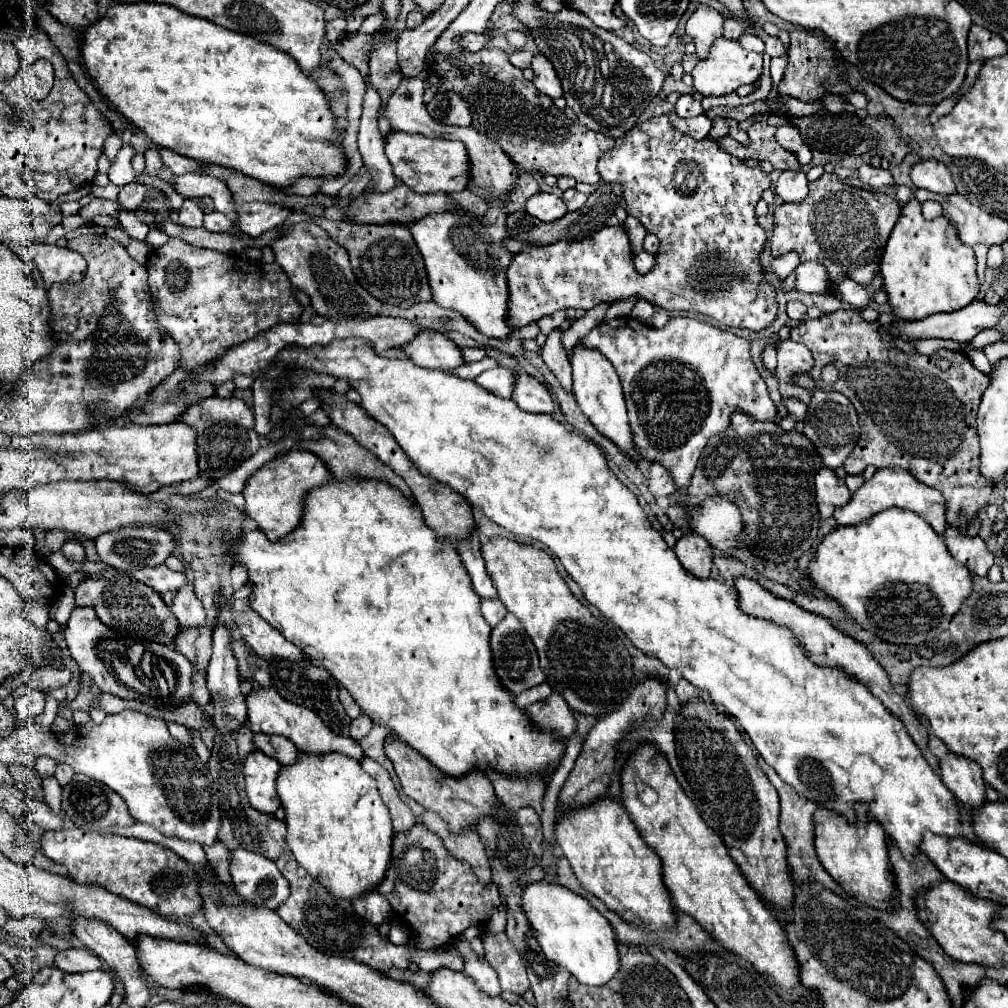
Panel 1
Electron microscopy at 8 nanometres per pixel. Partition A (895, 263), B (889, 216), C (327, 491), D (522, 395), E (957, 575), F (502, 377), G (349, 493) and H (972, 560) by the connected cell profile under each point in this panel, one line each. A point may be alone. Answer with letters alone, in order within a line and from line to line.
A
B
C G
D
E
F
H

